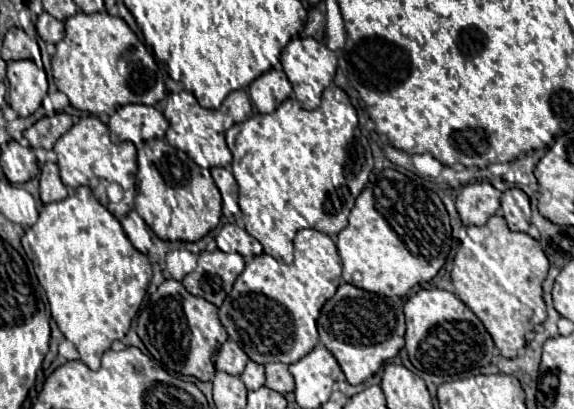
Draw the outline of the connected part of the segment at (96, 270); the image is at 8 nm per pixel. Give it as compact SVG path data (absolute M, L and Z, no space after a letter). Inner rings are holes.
M87 186L73 190L61 202L45 204L39 212L39 220L23 235L21 244L33 264L39 284L49 298L51 316L59 330L69 342L75 344L83 364L87 364L91 370L99 370L103 352L109 350L115 340L125 338L141 300L147 294L147 286L153 276L147 256L131 246L119 220L107 208L103 208L97 198L93 198L93 192Z

